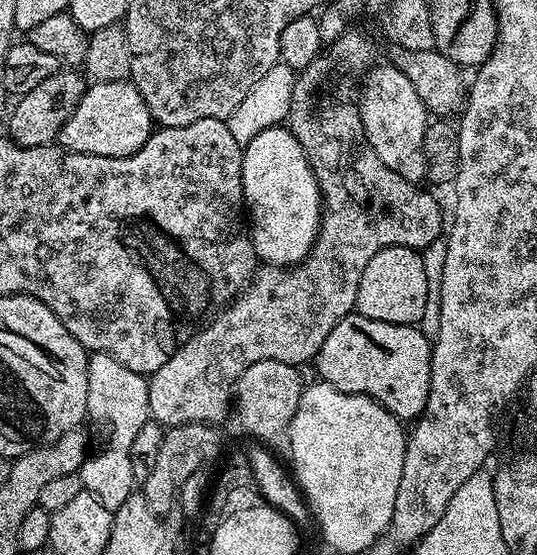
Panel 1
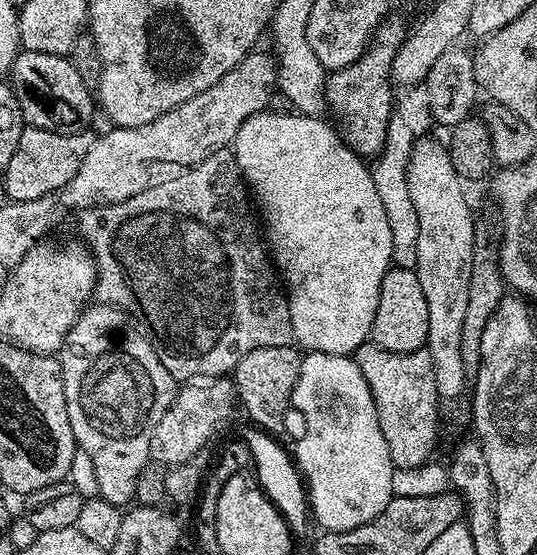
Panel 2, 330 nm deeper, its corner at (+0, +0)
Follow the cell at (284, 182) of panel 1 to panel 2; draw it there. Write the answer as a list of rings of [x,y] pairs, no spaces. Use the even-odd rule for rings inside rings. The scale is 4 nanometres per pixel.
[[[259,112],[242,122],[234,151],[240,173],[258,209],[275,267],[288,275],[286,292],[292,306],[293,341],[305,353],[352,354],[372,335],[372,313],[378,310],[381,279],[386,278],[393,262],[386,210],[380,208],[380,199],[373,189],[372,168],[364,168],[365,161],[334,134],[333,125],[325,120],[320,116],[288,112]]]

